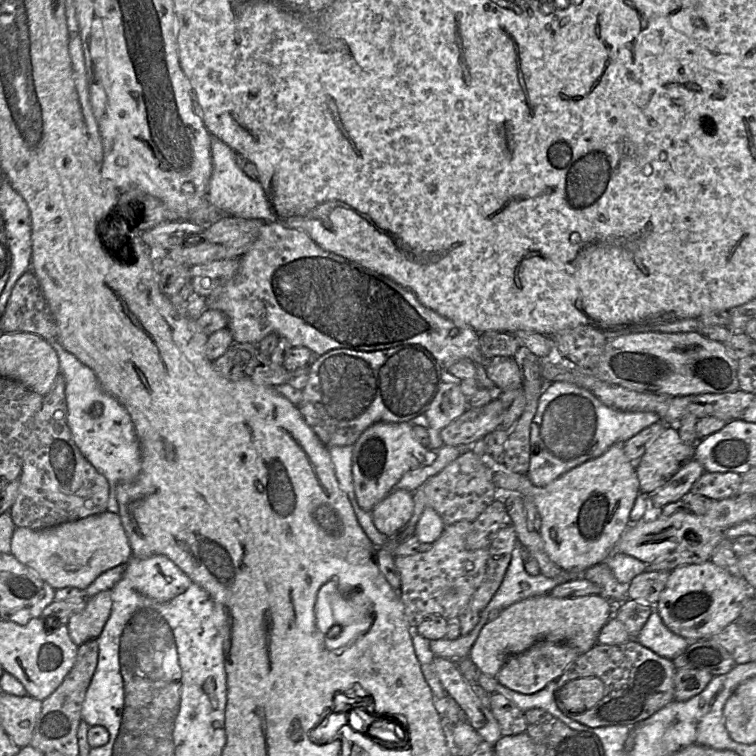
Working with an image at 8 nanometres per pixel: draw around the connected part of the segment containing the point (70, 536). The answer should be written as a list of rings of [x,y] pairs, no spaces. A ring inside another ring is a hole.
[[[109,511],[45,529],[15,527],[10,553],[55,590],[64,587],[84,590],[100,574],[126,564],[132,556],[119,515]]]

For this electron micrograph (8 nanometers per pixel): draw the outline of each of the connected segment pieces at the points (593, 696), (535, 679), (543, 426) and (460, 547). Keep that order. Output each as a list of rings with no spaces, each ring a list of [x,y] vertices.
[[[583,677],[565,683],[559,699],[574,713],[582,713],[595,706],[604,696],[604,683],[597,677]]]
[[[540,640],[529,649],[508,657],[495,678],[500,684],[516,692],[534,694],[548,683],[556,681],[578,655],[574,648],[565,644]]]
[[[552,382],[543,389],[530,427],[530,463],[527,476],[533,485],[546,486],[570,469],[602,455],[616,443],[624,443],[641,430],[660,421],[654,412],[629,412],[613,409],[590,391],[567,382]]]
[[[462,520],[448,525],[429,551],[395,557],[395,565],[401,577],[399,595],[408,625],[412,630],[432,614],[441,615],[447,620],[458,620],[460,613],[482,584],[489,551],[467,548],[466,540],[472,524],[473,522]]]

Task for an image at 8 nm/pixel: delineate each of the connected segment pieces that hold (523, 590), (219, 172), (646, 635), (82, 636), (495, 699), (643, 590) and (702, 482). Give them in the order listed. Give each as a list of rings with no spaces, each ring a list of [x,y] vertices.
[[[519,543],[516,544],[503,581],[493,598],[481,613],[480,619],[483,619],[483,617],[493,609],[506,609],[512,604],[524,599],[547,594],[555,586],[569,581],[570,579],[583,577],[582,573],[565,571],[562,571],[556,578],[549,578],[542,574],[532,576],[525,570],[521,555],[521,546],[522,545]]]
[[[212,137],[211,145],[213,170],[208,187],[208,206],[217,208],[224,214],[262,221],[275,221],[273,212],[259,181],[249,178],[237,165],[238,155],[222,140]]]
[[[654,611],[635,637],[643,646],[659,656],[673,660],[682,654],[690,644],[690,640],[672,632]]]
[[[104,590],[85,601],[83,609],[73,614],[67,624],[71,640],[77,645],[97,639],[111,611],[110,590]]]
[[[491,694],[489,709],[499,723],[502,736],[517,735],[526,731],[527,722],[524,712],[504,695]]]
[[[648,571],[635,576],[628,584],[627,597],[645,603],[656,604],[665,588],[671,571]]]
[[[705,472],[690,492],[714,500],[731,498],[739,494],[741,481],[741,475],[736,472]]]

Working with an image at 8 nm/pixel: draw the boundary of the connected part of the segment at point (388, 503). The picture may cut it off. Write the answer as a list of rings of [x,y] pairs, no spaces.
[[[399,489],[382,500],[371,512],[375,527],[388,537],[402,530],[414,511],[413,492]]]

